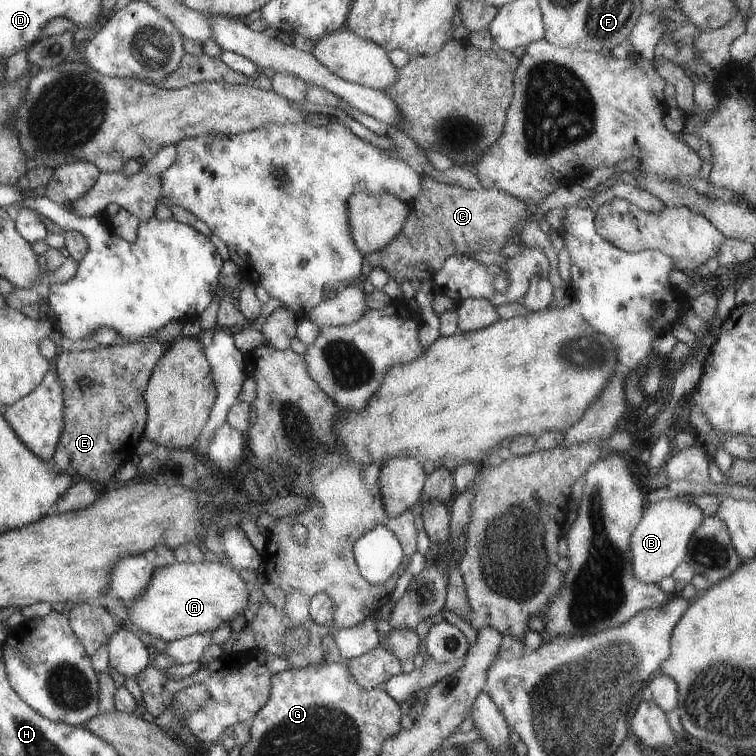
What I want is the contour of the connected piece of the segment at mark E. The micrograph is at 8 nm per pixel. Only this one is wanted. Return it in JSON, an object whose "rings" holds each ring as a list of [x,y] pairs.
{"rings":[[[119,339],[107,346],[101,345],[99,350],[59,350],[55,354],[51,367],[55,370],[63,390],[63,430],[49,461],[55,472],[63,472],[70,477],[77,474],[87,482],[102,488],[121,466],[130,462],[135,444],[142,437],[146,420],[143,390],[151,370],[166,349],[157,340],[133,342],[129,339]]]}

